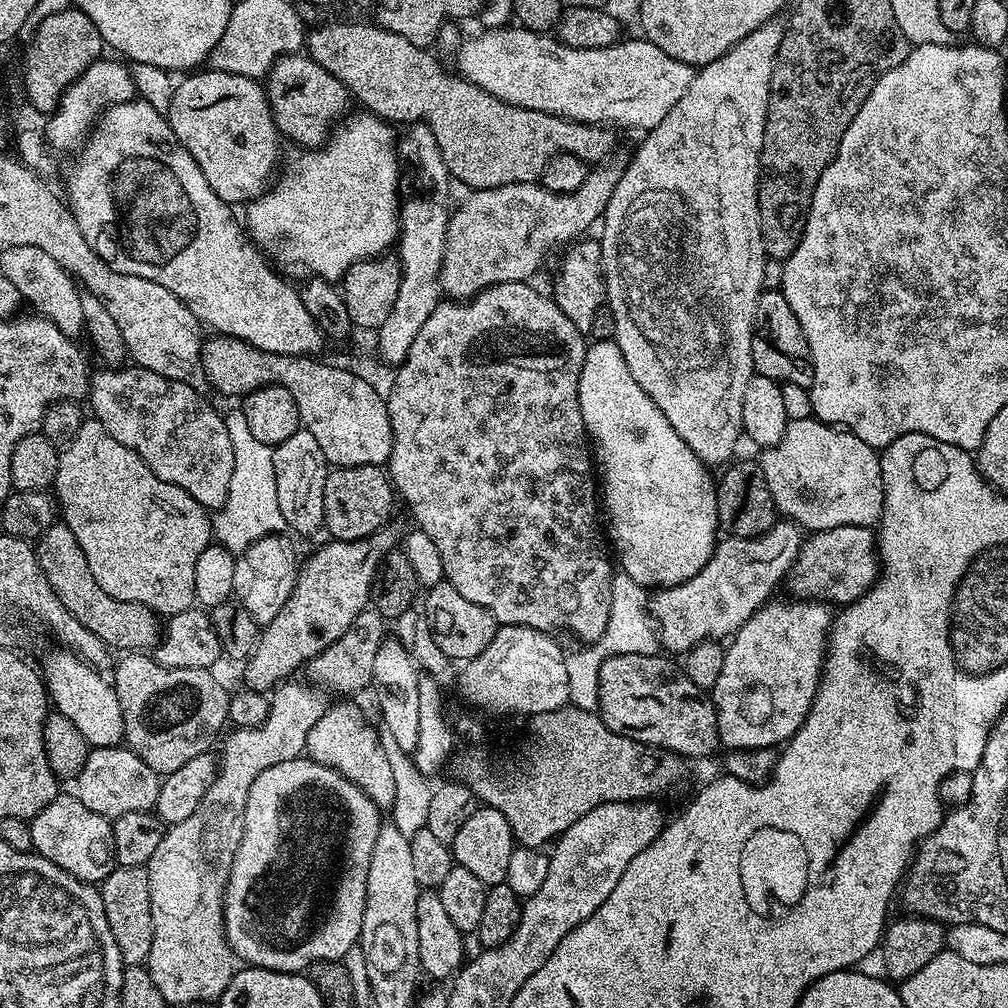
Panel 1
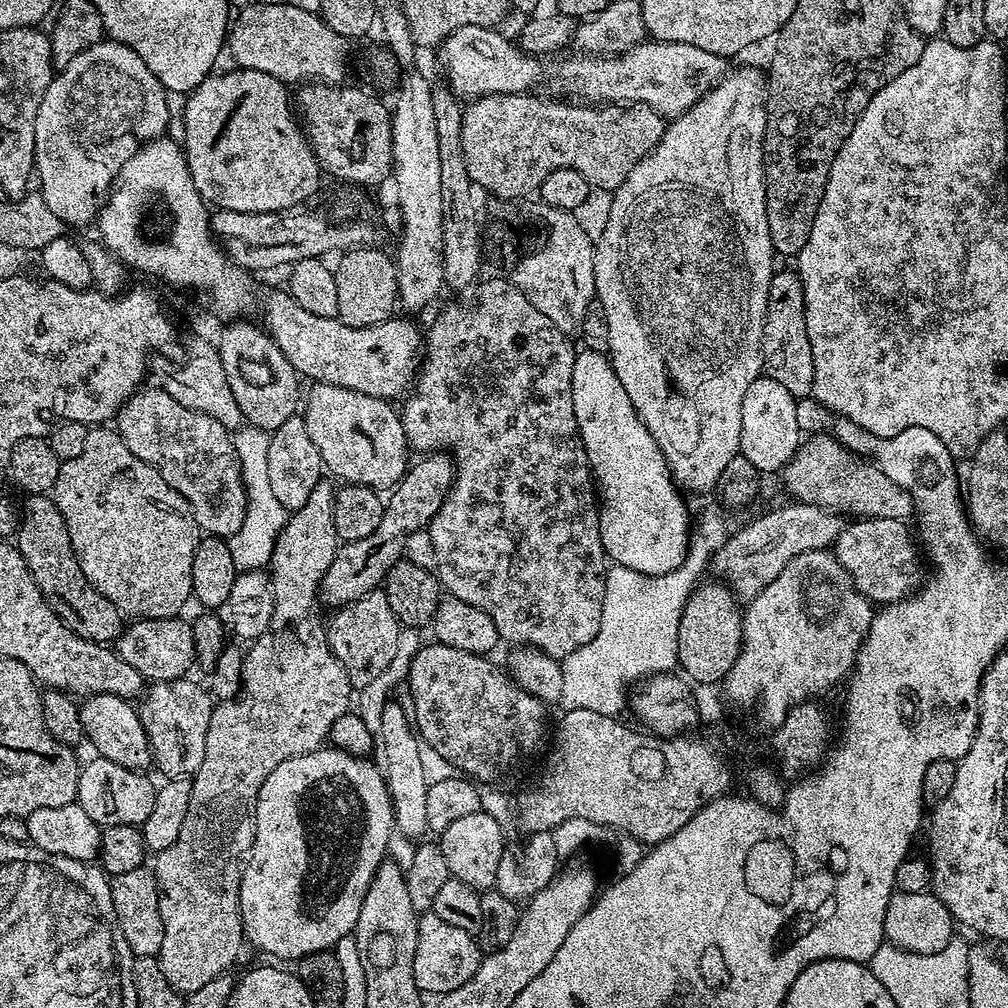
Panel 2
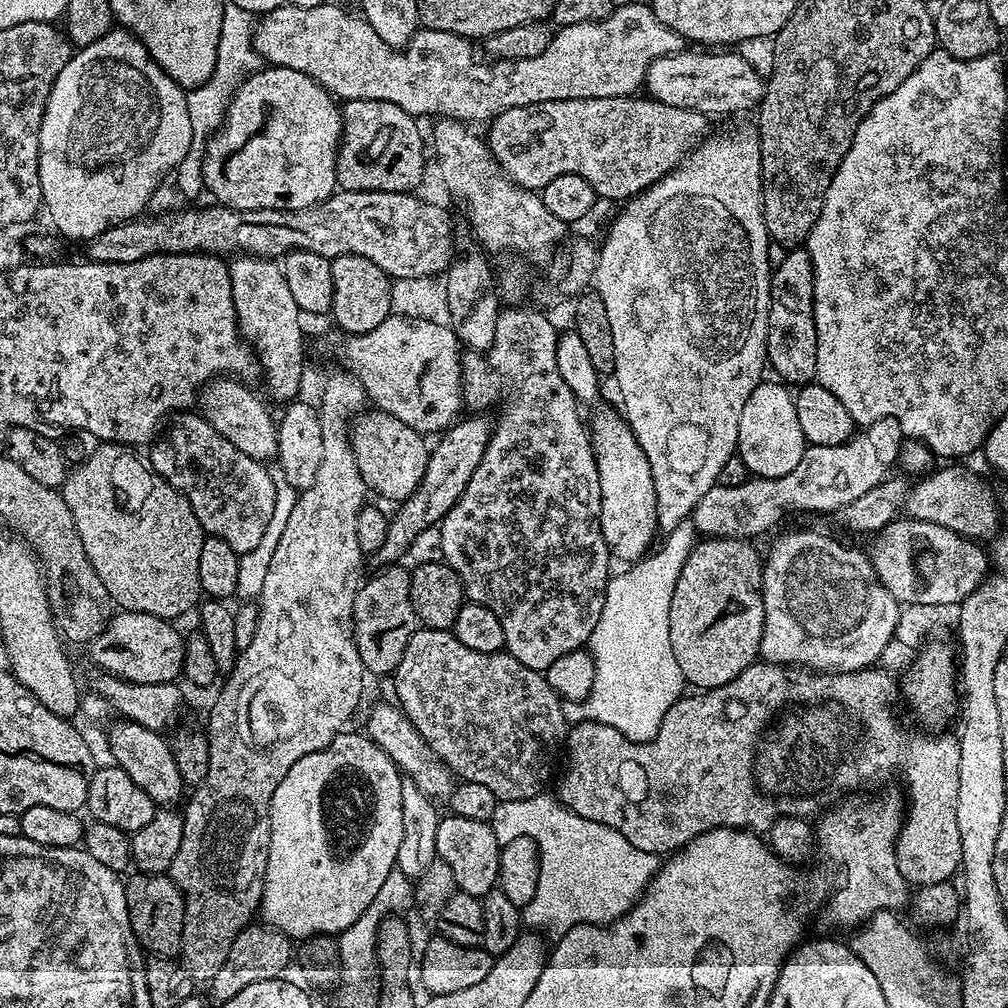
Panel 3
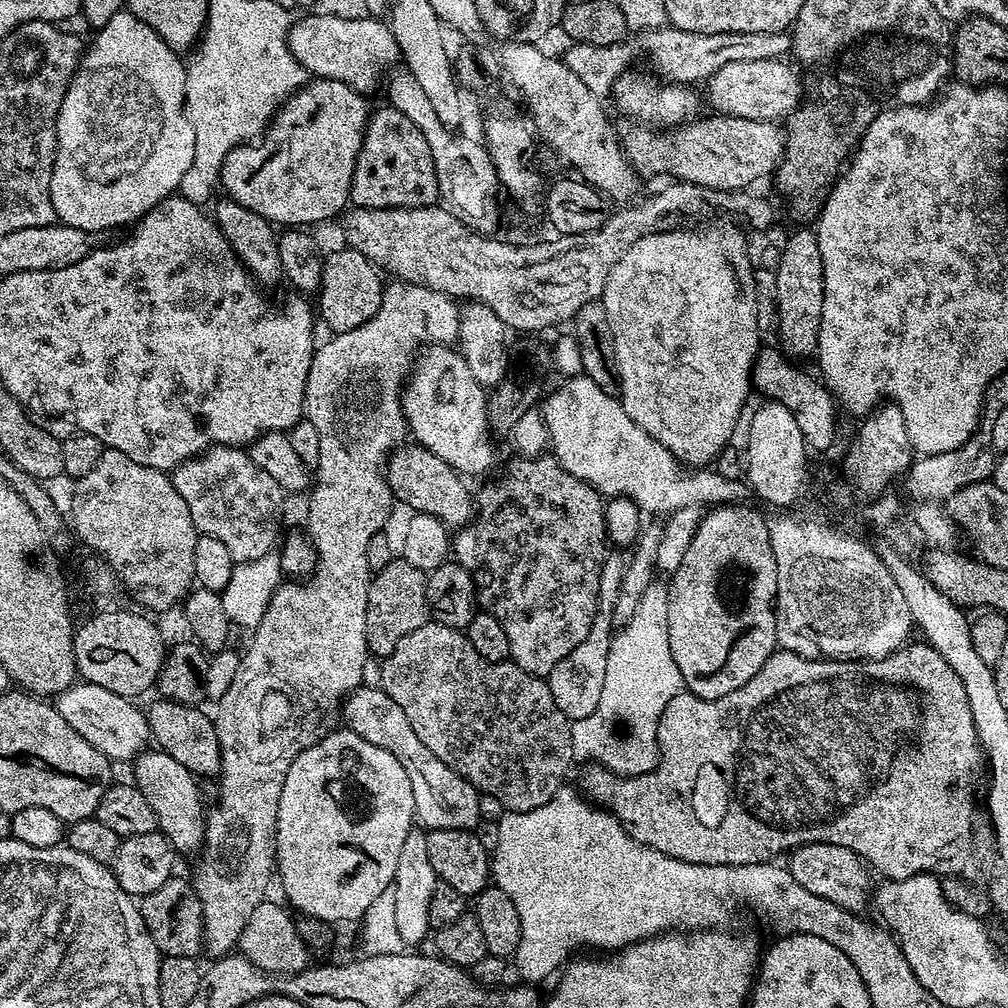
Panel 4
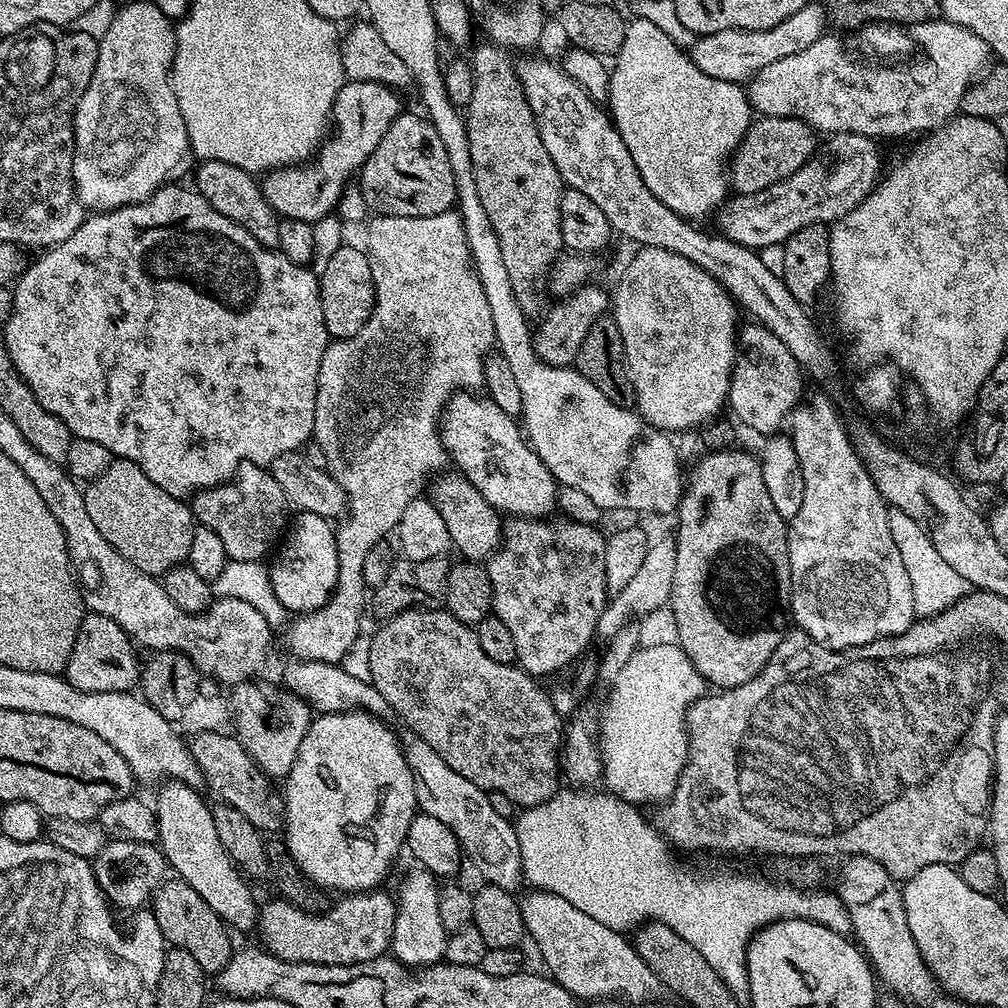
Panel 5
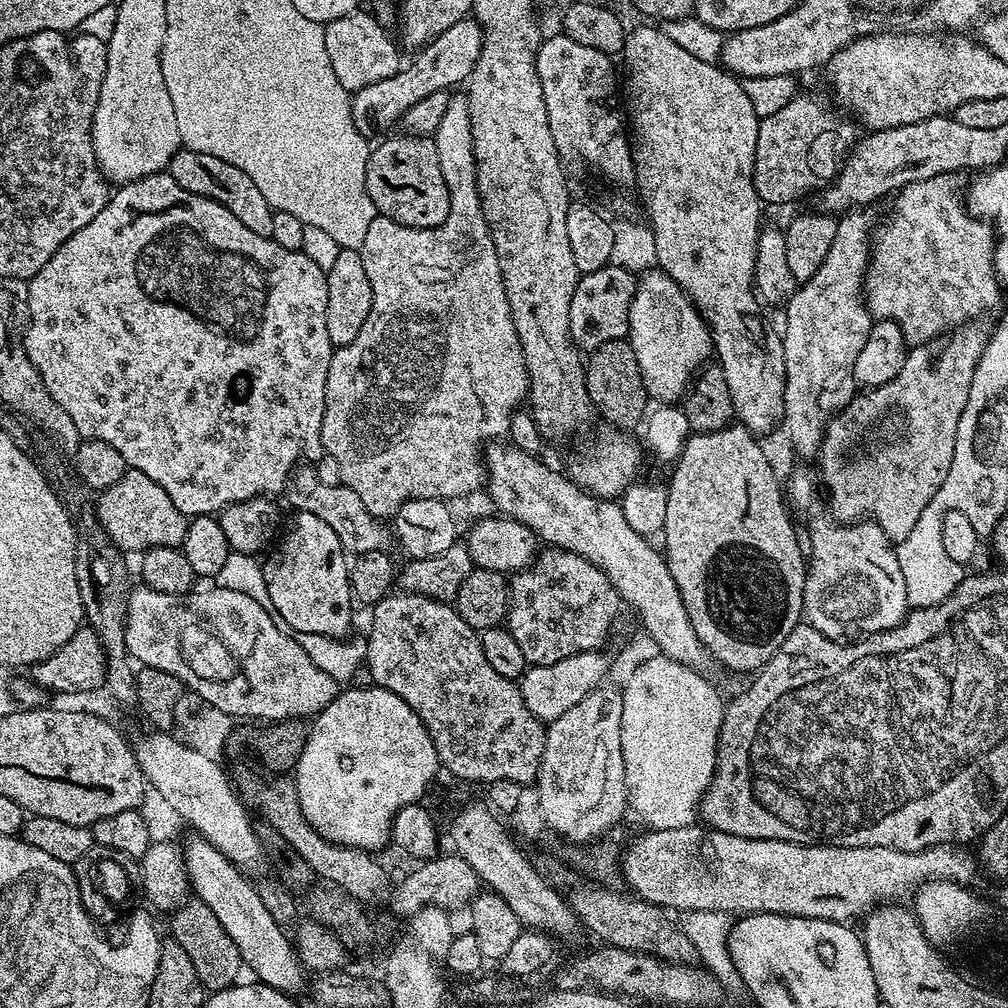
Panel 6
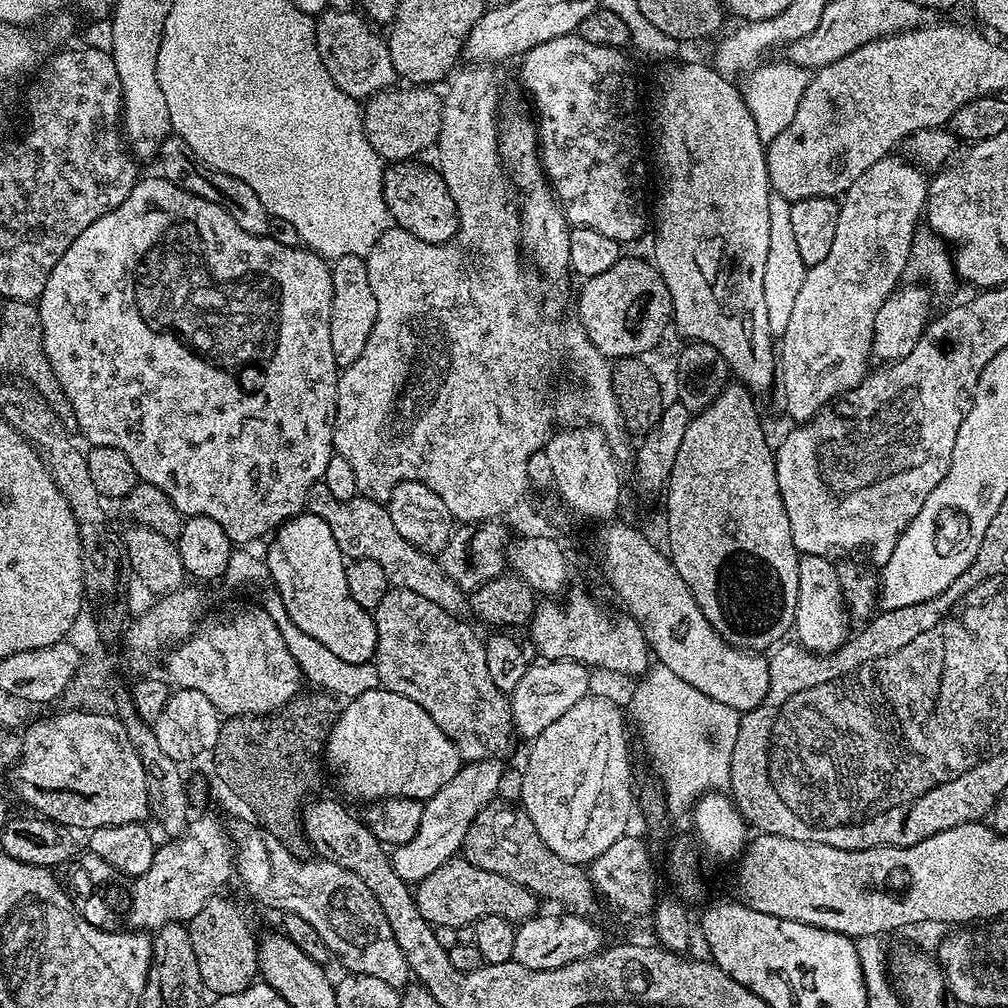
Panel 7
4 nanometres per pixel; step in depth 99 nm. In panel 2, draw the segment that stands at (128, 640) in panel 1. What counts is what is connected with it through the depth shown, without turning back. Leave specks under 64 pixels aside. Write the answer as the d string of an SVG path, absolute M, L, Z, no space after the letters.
M44 494L29 495L22 506L16 545L32 577L48 604L79 637L96 644L118 640L124 629L124 616L119 608L93 585L82 571L77 552L70 539L65 519L57 506Z

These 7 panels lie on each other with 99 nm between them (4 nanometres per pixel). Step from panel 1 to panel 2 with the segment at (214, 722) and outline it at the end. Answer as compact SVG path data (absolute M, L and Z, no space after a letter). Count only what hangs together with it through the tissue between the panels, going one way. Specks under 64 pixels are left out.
M190 678L157 681L153 683L138 706L140 721L151 744L156 767L167 779L185 779L194 776L205 760L206 732L212 717L214 699Z

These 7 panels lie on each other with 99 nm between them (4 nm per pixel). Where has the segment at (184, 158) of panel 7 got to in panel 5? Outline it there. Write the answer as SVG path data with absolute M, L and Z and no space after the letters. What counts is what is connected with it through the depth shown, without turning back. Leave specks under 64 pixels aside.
M217 160L199 161L195 165L194 176L195 172L195 191L200 192L202 198L206 198L206 202L210 202L214 210L218 210L218 214L226 214L226 218L238 222L238 226L254 234L254 238L258 238L262 246L278 249L278 226L281 217L277 216L276 211L265 200L257 181L256 184L252 181L255 180L253 173L242 170L238 166L230 166L230 162L218 162Z

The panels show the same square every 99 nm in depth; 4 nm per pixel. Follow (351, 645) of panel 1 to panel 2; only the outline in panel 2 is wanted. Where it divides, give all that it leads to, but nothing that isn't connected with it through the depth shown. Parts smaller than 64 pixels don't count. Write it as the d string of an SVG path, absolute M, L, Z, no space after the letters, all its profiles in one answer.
M382 590L366 594L352 604L345 604L337 612L340 613L326 624L328 644L338 662L342 662L348 671L353 689L361 690L393 661L402 625L390 606L388 595Z

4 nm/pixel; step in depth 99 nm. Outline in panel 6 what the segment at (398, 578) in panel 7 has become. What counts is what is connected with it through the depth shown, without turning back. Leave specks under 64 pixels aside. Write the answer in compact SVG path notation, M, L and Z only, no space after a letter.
M300 466L293 471L292 475L288 478L286 485L286 497L293 504L293 509L296 512L308 511L310 514L316 514L319 518L327 523L338 534L341 539L341 546L348 554L355 554L361 556L367 552L388 552L388 536L390 540L390 532L383 528L381 521L377 517L370 514L370 510L366 510L366 506L362 506L362 498L358 498L358 494L354 494L354 490L343 486L326 486L326 482L322 482L318 478L315 467Z

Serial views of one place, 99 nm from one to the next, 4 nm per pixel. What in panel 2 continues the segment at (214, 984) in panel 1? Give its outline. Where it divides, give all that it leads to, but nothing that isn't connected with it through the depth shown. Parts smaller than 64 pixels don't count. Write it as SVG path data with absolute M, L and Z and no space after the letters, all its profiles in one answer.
M321 482L313 490L313 493L310 494L309 501L289 515L283 530L280 531L280 536L276 539L274 554L270 561L270 575L274 602L276 603L273 620L270 622L268 632L262 634L247 649L244 658L242 695L239 698L225 699L228 700L225 704L217 703L213 707L209 730L206 732L205 760L202 762L201 768L191 777L192 793L189 796L188 809L186 810L185 821L182 822L181 833L178 834L177 841L169 849L162 849L160 852L155 853L154 856L154 860L156 860L154 871L156 881L160 887L160 913L164 919L164 937L162 938L158 963L162 974L166 974L166 982L170 982L170 986L177 988L182 994L187 994L194 990L202 990L202 986L206 986L206 982L225 975L229 971L228 967L239 958L240 947L245 947L244 927L240 917L240 878L246 863L246 857L251 853L252 843L256 837L256 807L258 806L262 784L266 782L266 778L277 766L282 766L282 762L286 762L286 758L298 758L302 754L310 754L316 748L321 747L329 739L334 722L337 722L338 718L342 718L343 715L350 712L348 703L351 705L354 700L352 679L348 677L348 671L342 666L342 662L338 662L338 658L332 653L332 648L328 644L326 620L325 617L320 617L320 604L322 605L320 584L323 583L324 575L330 570L330 566L336 558L336 549L342 543L340 537L336 535L335 513L336 492L327 482Z

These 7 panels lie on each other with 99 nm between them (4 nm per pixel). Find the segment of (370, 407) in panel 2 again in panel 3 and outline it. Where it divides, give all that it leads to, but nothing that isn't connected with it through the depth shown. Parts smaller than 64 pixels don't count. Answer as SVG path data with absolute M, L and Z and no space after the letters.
M368 410L355 417L350 439L358 462L358 474L362 474L369 493L377 492L384 500L402 502L416 492L416 487L422 482L422 474L426 474L430 451L429 441L424 441L427 439L421 433L384 411Z

